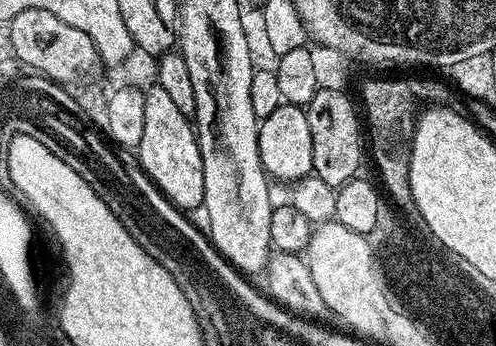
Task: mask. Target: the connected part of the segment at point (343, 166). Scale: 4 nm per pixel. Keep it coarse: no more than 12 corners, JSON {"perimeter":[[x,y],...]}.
{"perimeter":[[343,90],[305,108],[313,174],[334,188],[360,173],[361,114]]}

